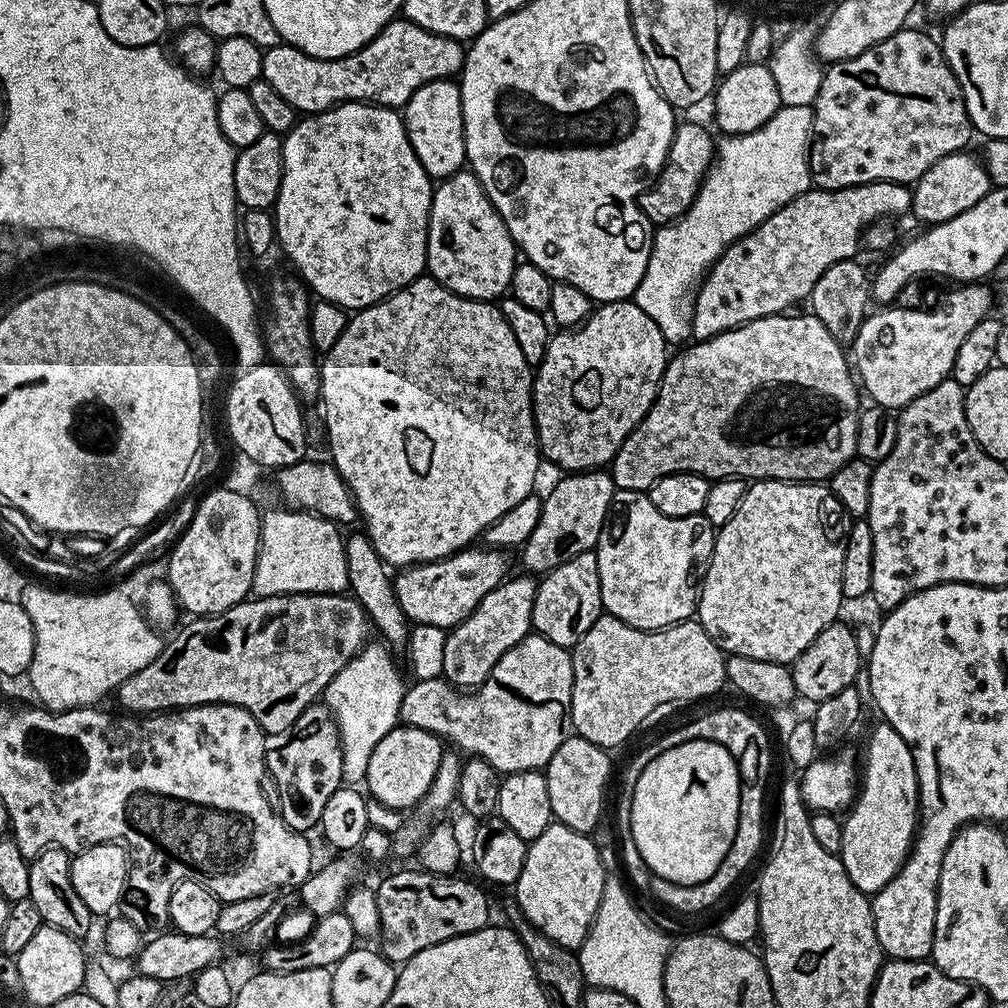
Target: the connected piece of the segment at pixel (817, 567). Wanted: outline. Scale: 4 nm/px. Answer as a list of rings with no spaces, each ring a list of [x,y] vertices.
[[[758,480],[749,483],[748,492],[742,498],[742,502],[738,506],[738,510],[734,510],[734,518],[730,518],[730,522],[726,522],[715,533],[716,545],[712,548],[712,557],[708,560],[708,569],[704,572],[704,581],[699,581],[698,584],[698,622],[706,630],[706,634],[710,634],[710,638],[719,648],[726,654],[734,656],[745,656],[746,658],[754,658],[755,660],[765,660],[766,662],[774,662],[775,664],[791,665],[792,661],[798,658],[798,654],[802,654],[802,650],[806,650],[806,646],[810,646],[810,642],[814,642],[817,634],[828,624],[837,623],[840,612],[840,604],[844,600],[842,594],[842,558],[844,557],[844,541],[846,539],[846,524],[843,524],[840,519],[845,519],[846,513],[844,507],[838,502],[838,498],[833,494],[831,487],[824,482],[793,482],[791,480]]]

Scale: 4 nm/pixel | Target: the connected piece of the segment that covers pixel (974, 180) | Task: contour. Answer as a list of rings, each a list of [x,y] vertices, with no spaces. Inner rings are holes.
[[[961,150],[934,162],[926,174],[916,181],[912,188],[911,215],[916,215],[921,220],[921,225],[931,226],[941,224],[982,202],[986,193],[991,192],[994,185],[988,177],[985,161],[976,156],[971,156],[971,151]]]

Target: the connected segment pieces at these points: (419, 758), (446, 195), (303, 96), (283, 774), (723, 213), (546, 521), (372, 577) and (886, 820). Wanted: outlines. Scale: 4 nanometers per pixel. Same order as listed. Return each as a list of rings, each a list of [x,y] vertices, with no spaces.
[[[411,726],[392,728],[370,755],[363,781],[367,795],[387,808],[411,810],[424,797],[426,790],[430,790],[438,774],[442,755],[440,747],[442,741],[433,732]]]
[[[471,170],[443,177],[435,185],[428,219],[427,271],[432,279],[470,300],[492,302],[509,291],[517,263],[517,244],[478,177]]]
[[[394,18],[377,36],[364,48],[351,52],[349,56],[327,60],[314,58],[293,44],[278,43],[267,49],[262,62],[262,79],[270,82],[286,102],[300,114],[315,114],[335,108],[338,104],[363,102],[365,104],[380,104],[383,108],[403,109],[408,99],[422,86],[435,80],[447,80],[455,77],[464,67],[466,48],[461,41],[451,40],[438,34],[430,34],[430,30],[422,30],[414,22],[403,18]]]
[[[323,703],[311,704],[288,732],[268,744],[264,761],[268,763],[268,775],[272,778],[280,816],[286,826],[295,832],[311,833],[311,828],[315,829],[320,823],[330,794],[342,787],[343,750],[335,717]]]
[[[781,106],[758,130],[741,136],[725,135],[724,141],[715,145],[712,166],[688,213],[655,229],[649,265],[634,295],[635,304],[658,322],[658,330],[691,333],[691,319],[680,320],[676,312],[687,304],[689,307],[689,297],[708,269],[734,241],[813,187],[808,168],[811,138],[812,108]]]
[[[607,471],[573,472],[561,477],[548,496],[543,497],[538,526],[534,526],[534,534],[530,534],[522,546],[525,573],[547,574],[562,566],[562,562],[570,562],[570,558],[578,558],[578,554],[593,551],[608,521],[612,495],[618,489]]]
[[[358,532],[345,539],[344,553],[346,554],[348,588],[353,597],[363,606],[369,621],[380,632],[379,637],[385,642],[391,653],[396,656],[403,655],[407,651],[410,642],[410,624],[398,606],[395,585],[391,575],[387,574],[387,567],[373,544],[369,542],[365,533]]]
[[[880,722],[868,740],[868,749],[864,752],[864,770],[862,766],[862,783],[842,823],[844,833],[838,855],[844,864],[846,874],[856,882],[861,879],[860,868],[868,868],[869,874],[876,882],[880,884],[890,882],[890,878],[894,878],[894,874],[904,864],[904,859],[912,850],[912,842],[918,827],[918,778],[911,746],[905,742],[902,734],[898,734],[898,730],[894,730],[886,722]]]

